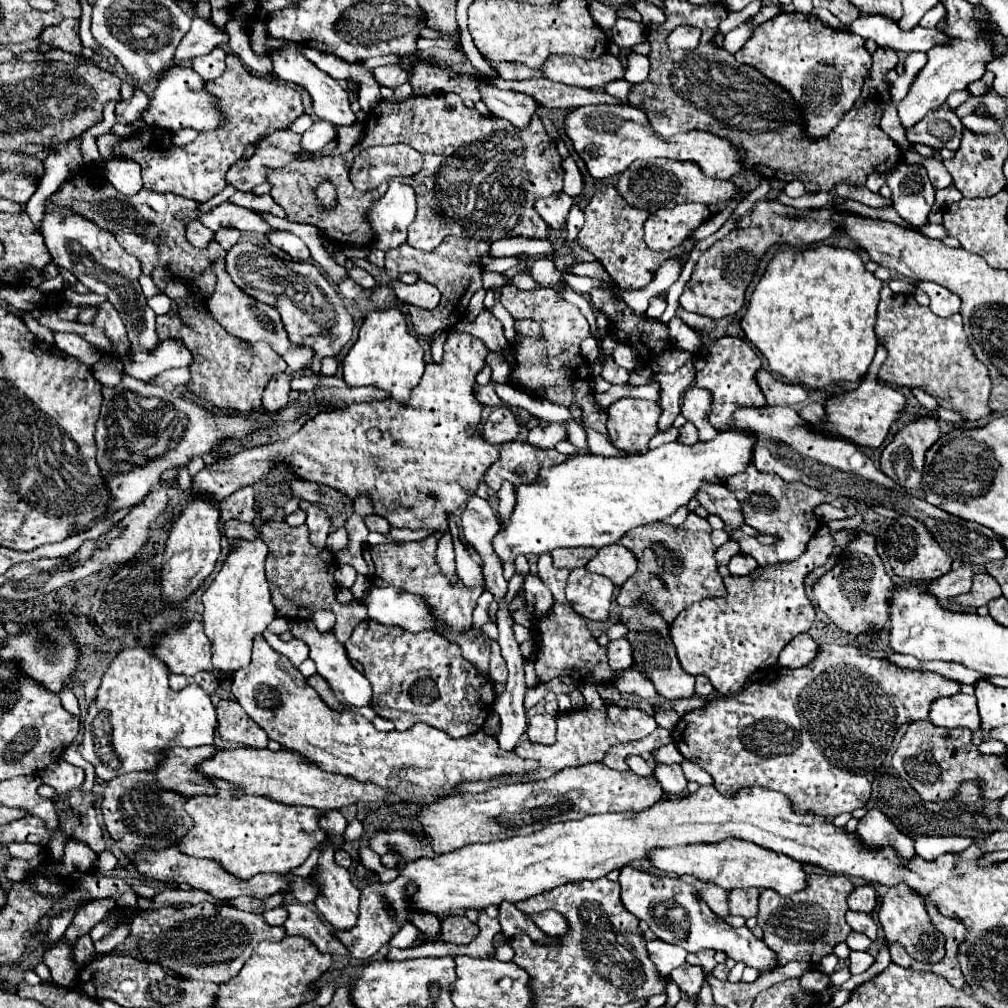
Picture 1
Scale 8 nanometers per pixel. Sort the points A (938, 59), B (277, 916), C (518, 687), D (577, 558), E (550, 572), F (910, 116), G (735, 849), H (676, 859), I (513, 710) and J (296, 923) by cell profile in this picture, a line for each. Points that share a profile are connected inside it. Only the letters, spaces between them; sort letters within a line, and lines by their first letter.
A F
B
C I
D
E
G H
J

